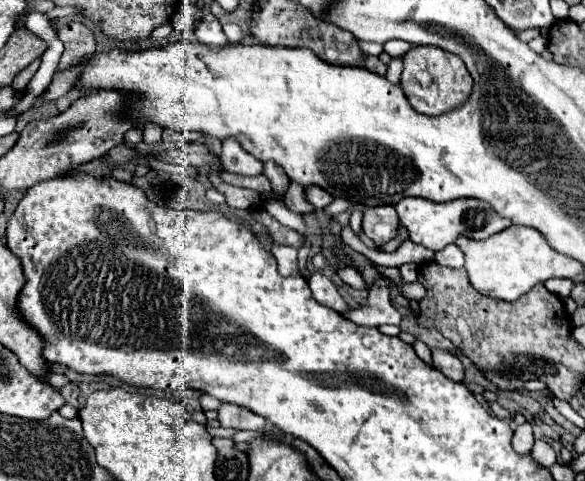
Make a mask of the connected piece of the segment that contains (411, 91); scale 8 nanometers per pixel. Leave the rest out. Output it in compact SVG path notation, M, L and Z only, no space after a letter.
M412 46L404 56L404 70L402 70L402 80L400 86L412 104L414 110L426 116L438 116L442 112L454 110L460 106L472 92L472 76L466 70L462 58L444 52L442 48L436 46Z

